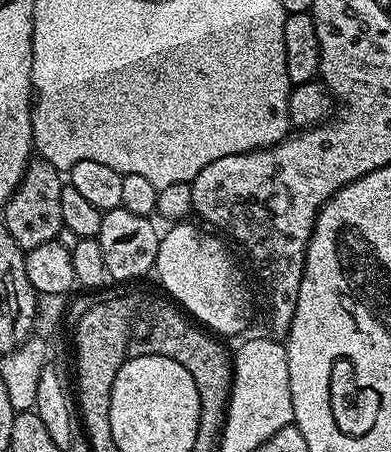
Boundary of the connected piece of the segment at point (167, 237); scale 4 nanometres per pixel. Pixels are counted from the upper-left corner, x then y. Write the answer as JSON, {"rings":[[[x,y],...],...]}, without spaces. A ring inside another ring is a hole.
{"rings":[[[187,223],[172,224],[170,226],[172,229],[160,236],[159,250],[153,270],[154,276],[159,276],[164,289],[162,292],[179,309],[190,314],[200,326],[206,327],[212,334],[222,335],[224,338],[231,337],[234,333],[241,332],[251,321],[251,293],[247,290],[246,283],[243,282],[243,273],[239,270],[238,263],[227,254],[226,247],[218,241],[220,238],[214,232],[198,224],[195,224],[196,226],[185,224]]]}

